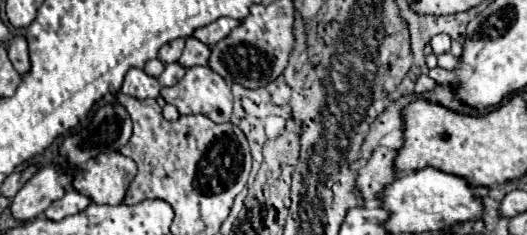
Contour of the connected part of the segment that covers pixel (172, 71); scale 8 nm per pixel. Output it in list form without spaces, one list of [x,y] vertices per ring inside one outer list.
[[[172,62],[172,64],[166,64],[166,68],[164,68],[164,72],[160,74],[158,82],[160,82],[160,86],[172,86],[172,84],[178,82],[184,74],[186,74],[186,68],[180,66],[178,62]]]

